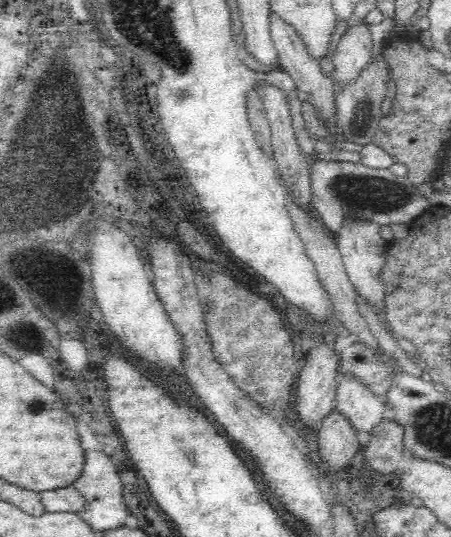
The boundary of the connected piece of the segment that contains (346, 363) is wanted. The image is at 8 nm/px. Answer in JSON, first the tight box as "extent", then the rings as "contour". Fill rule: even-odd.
{"extent":[339,342,405,399],"contour":[[[364,342],[352,343],[341,352],[340,357],[339,379],[342,379],[342,373],[353,373],[382,399],[386,399],[395,378],[405,373],[398,359],[382,348],[370,348]]]}

